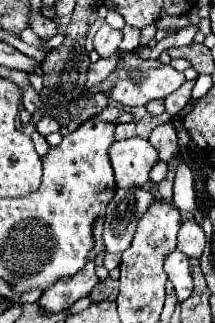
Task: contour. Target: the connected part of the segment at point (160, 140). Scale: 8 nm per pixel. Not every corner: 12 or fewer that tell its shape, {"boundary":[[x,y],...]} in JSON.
{"boundary":[[171,121],[151,131],[149,143],[159,159],[169,163],[179,153],[177,131]]}

